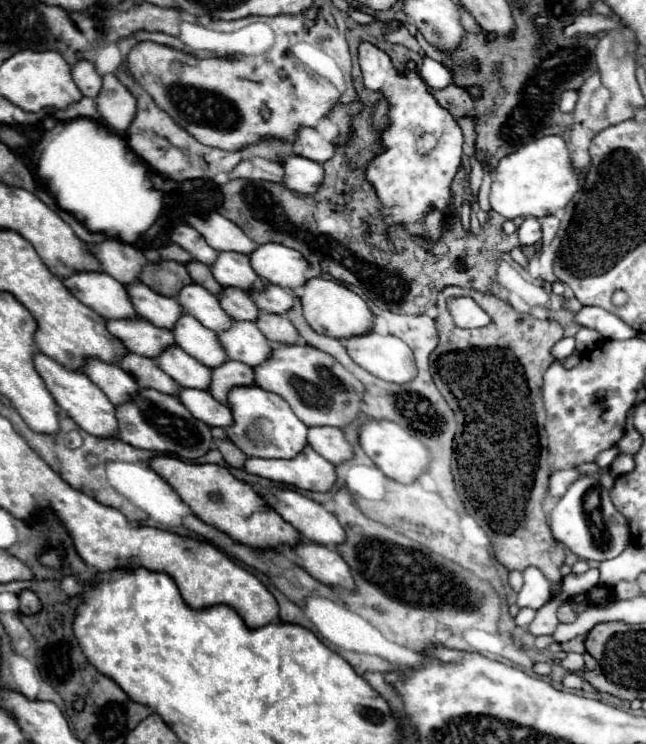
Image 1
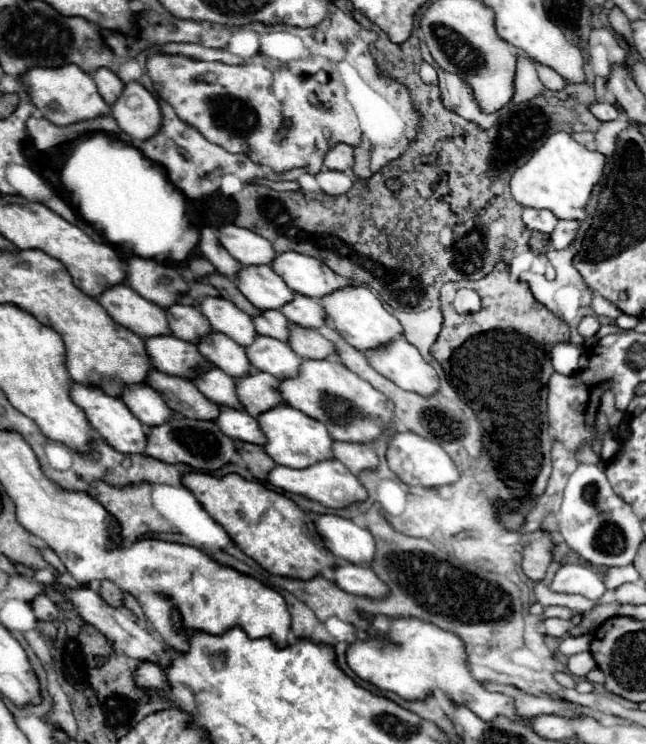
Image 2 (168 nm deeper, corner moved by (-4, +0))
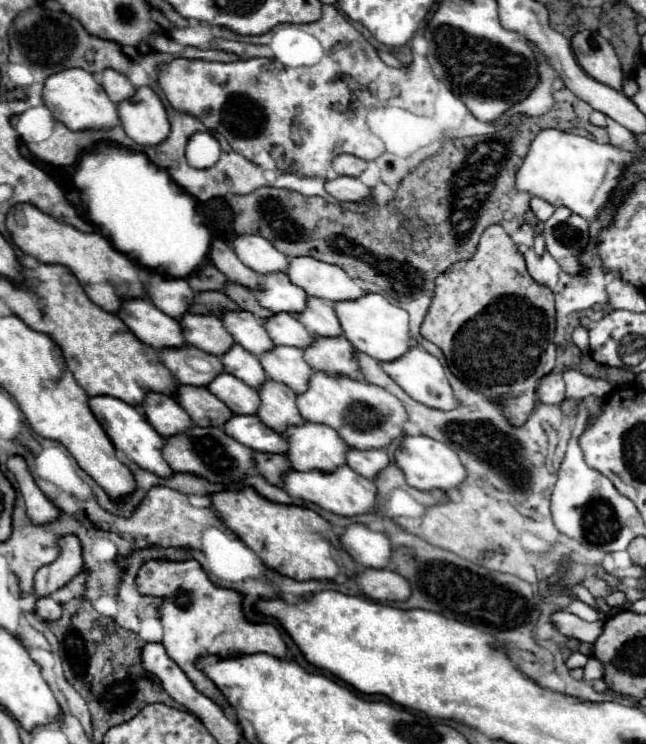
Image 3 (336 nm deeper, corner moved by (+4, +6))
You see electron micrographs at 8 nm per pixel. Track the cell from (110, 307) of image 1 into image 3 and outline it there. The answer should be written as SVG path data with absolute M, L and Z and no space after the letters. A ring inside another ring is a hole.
M130 299L124 301L118 317L130 325L130 331L146 345L162 351L162 349L176 349L184 347L182 327L176 319L162 313L152 301L148 299Z

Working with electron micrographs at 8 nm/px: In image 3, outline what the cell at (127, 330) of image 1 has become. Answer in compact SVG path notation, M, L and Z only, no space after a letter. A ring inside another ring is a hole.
M180 347L180 349L164 349L162 363L178 377L182 385L194 387L208 387L212 379L224 373L224 365L218 357L194 349L194 347Z

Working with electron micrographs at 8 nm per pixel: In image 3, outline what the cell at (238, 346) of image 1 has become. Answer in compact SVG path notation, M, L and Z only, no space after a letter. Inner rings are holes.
M278 345L258 359L270 379L288 385L296 393L304 393L308 389L308 381L314 371L304 361L302 349L290 349Z

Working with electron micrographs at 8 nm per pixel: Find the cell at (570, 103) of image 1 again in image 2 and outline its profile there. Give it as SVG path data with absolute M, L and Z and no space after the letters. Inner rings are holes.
M602 101L602 103L592 103L590 105L590 113L600 119L600 121L612 121L612 119L618 119L620 113L618 109L614 107L614 103L608 103L608 101Z

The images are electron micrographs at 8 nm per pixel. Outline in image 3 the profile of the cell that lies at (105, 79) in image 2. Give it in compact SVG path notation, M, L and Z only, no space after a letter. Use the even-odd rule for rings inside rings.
M106 69L100 77L102 81L102 87L104 91L108 93L108 97L114 101L114 103L122 103L126 99L130 99L134 93L136 93L136 87L130 83L130 79L114 69Z

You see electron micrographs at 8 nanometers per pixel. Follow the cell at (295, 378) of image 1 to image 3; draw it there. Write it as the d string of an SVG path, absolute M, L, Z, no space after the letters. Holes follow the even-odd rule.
M316 371L310 379L310 389L298 395L296 405L306 421L330 425L354 449L388 447L394 439L398 439L404 433L404 421L408 419L404 405L386 389L348 377L334 379L320 371Z

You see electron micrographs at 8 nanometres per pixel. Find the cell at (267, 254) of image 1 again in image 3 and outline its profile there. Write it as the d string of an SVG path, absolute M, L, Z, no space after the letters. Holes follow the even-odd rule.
M312 257L290 259L290 269L286 273L290 281L302 287L310 297L320 297L336 303L354 301L366 293L344 269Z

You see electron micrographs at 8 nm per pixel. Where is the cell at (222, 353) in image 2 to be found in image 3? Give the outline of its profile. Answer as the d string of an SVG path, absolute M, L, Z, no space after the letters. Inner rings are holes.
M234 345L234 349L230 349L230 353L224 353L220 359L224 363L224 369L230 375L242 379L246 385L250 385L254 389L260 389L264 385L266 373L264 373L258 357L248 353L240 345Z

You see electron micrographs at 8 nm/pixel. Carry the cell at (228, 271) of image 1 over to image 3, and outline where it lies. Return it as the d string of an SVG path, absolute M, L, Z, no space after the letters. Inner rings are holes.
M270 273L264 277L266 289L256 293L262 307L272 313L302 313L308 303L308 295L302 287L294 285L286 273Z

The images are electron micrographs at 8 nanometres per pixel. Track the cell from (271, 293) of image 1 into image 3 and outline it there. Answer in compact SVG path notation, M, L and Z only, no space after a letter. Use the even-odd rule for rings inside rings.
M310 297L310 309L294 317L298 317L298 321L302 321L306 329L314 333L314 337L340 337L342 335L342 327L336 317L332 301Z

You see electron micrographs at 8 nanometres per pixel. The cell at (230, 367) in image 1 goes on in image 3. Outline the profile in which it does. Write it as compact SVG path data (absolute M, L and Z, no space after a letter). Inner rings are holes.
M268 379L258 393L262 399L258 417L274 431L286 433L288 427L306 423L296 407L296 393L290 387Z

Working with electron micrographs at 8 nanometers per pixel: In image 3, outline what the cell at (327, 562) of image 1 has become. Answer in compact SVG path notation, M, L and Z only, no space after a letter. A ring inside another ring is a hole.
M362 569L354 581L374 601L406 601L412 595L410 583L390 569Z

